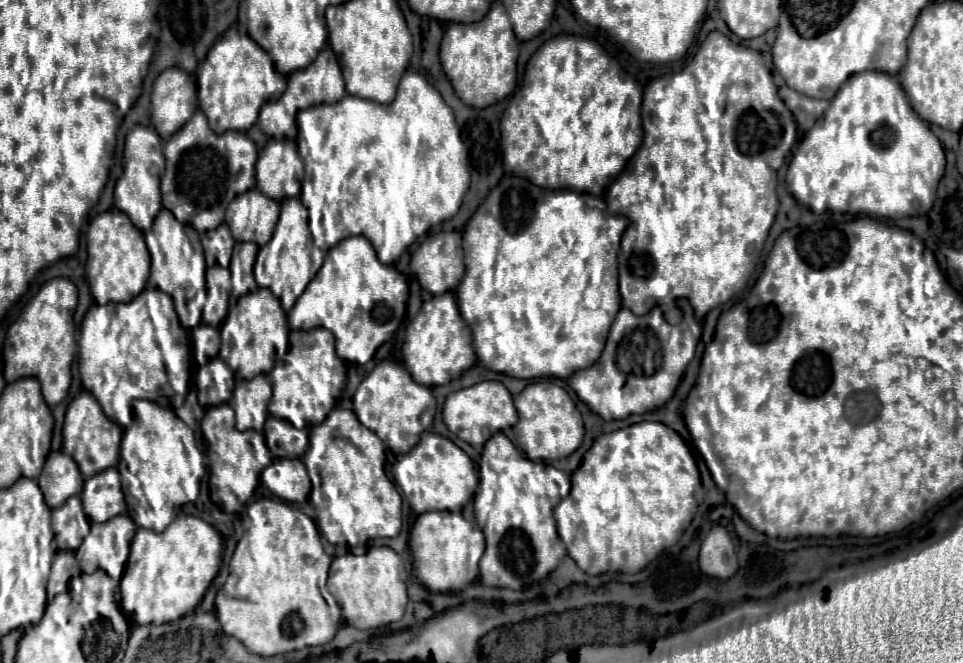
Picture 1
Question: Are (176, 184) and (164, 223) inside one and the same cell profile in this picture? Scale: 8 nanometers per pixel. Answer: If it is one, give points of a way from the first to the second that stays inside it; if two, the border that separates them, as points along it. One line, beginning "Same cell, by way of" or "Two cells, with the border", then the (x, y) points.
Two cells, with the border (162, 207), (171, 211), (172, 215), (179, 222), (190, 224), (201, 234)

